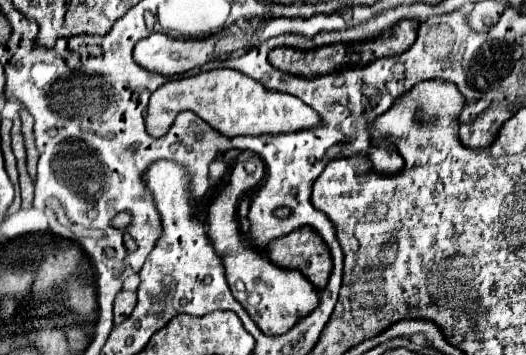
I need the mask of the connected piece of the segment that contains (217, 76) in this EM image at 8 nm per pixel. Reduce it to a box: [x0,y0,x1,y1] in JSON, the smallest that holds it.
[146,70,320,138]

